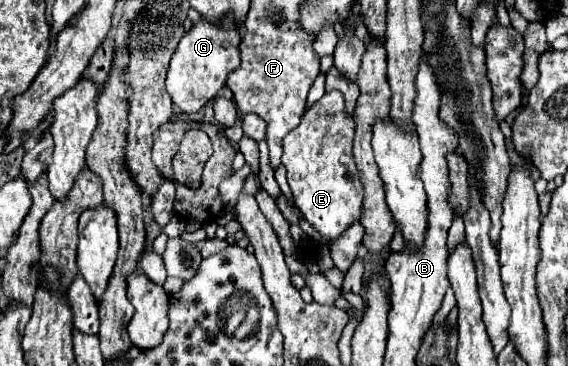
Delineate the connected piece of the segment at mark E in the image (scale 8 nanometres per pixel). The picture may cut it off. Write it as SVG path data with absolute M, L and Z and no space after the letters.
M340 91L326 93L302 115L300 125L282 141L282 165L288 171L288 185L294 193L294 203L304 219L326 239L336 241L352 223L362 217L364 185L354 163L354 119L344 111Z

